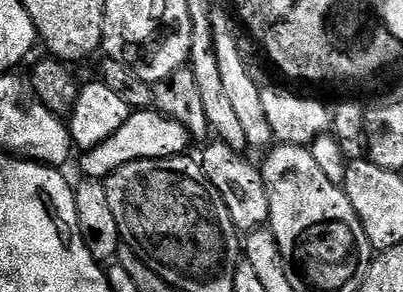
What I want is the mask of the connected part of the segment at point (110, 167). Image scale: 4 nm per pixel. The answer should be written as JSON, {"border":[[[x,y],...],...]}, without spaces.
{"border":[[[135,109],[132,110],[129,121],[113,133],[101,145],[86,148],[82,152],[83,160],[79,167],[83,170],[84,180],[97,179],[105,181],[117,169],[129,165],[133,161],[142,159],[171,159],[175,155],[182,155],[188,149],[189,136],[183,125],[175,119],[170,119],[167,115],[162,115],[160,111],[154,109]]]}

